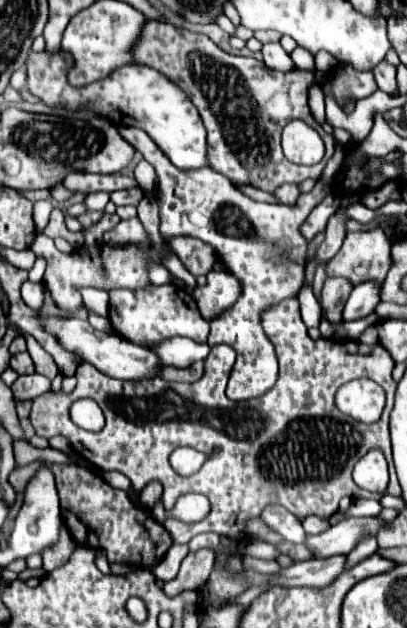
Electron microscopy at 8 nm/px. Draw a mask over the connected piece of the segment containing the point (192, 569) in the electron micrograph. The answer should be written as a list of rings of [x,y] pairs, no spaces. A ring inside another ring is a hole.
[[[209,548],[187,554],[183,564],[181,564],[179,574],[173,580],[163,584],[163,592],[167,596],[177,596],[183,590],[195,590],[197,586],[207,582],[211,568],[213,568],[213,562],[215,562],[215,552]]]

